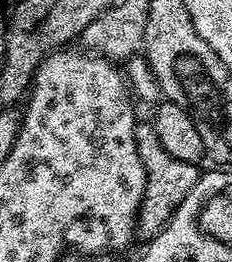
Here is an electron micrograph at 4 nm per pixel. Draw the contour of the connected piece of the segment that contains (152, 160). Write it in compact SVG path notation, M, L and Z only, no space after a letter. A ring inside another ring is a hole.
M140 121L135 128L137 156L141 156L141 164L145 168L147 187L143 193L143 202L139 205L137 234L140 239L150 240L167 227L173 212L189 196L193 184L197 184L201 170L196 163L177 160L177 156L169 156L165 148L161 148L161 140L157 140L157 132L150 121Z

